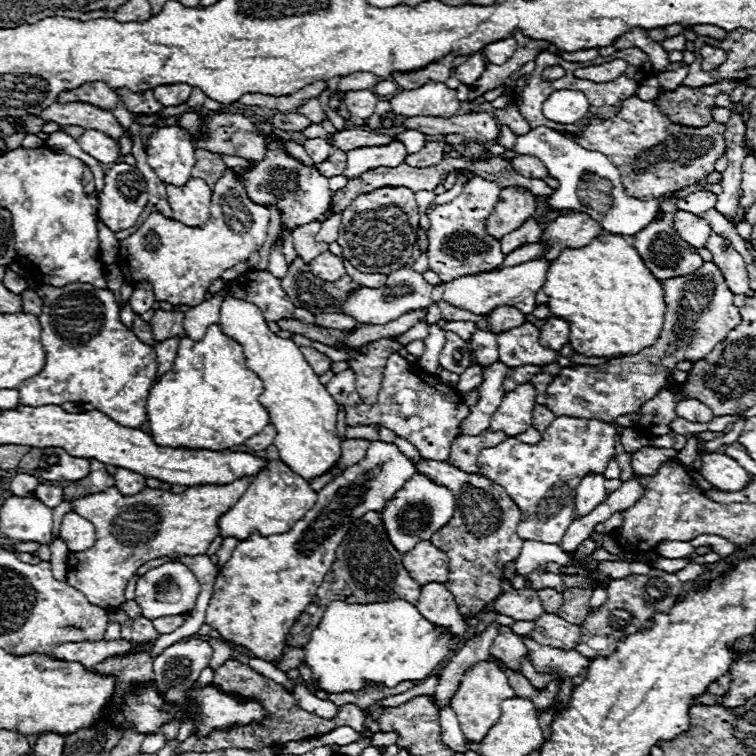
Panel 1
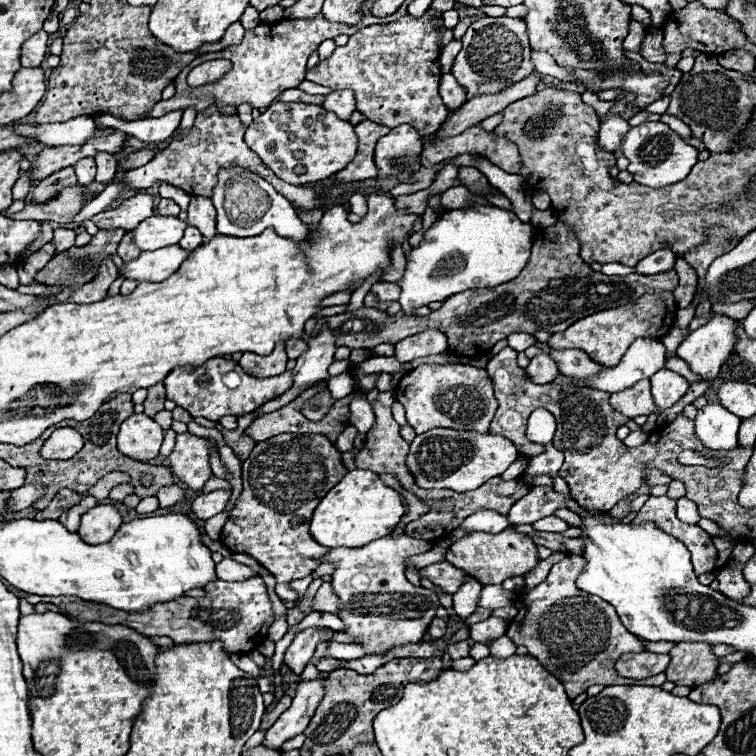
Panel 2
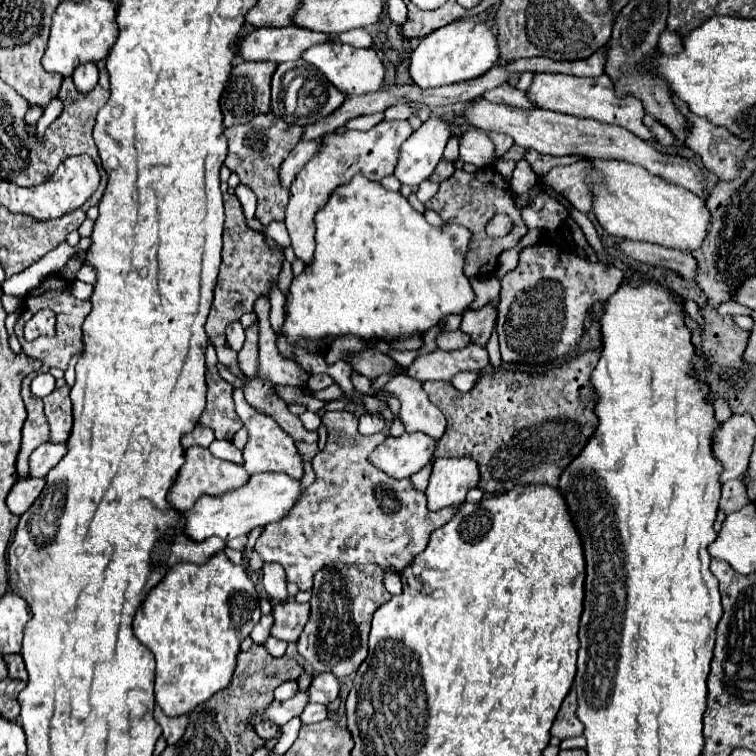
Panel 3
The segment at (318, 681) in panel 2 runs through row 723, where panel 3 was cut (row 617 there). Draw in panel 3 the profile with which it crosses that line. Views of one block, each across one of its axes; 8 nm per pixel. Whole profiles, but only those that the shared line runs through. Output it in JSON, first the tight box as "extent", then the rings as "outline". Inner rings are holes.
{"extent":[272,600,310,642],"outline":[[[286,600],[274,606],[274,628],[272,636],[286,642],[296,642],[300,632],[304,630],[310,616],[310,604],[298,604],[294,600]]]}

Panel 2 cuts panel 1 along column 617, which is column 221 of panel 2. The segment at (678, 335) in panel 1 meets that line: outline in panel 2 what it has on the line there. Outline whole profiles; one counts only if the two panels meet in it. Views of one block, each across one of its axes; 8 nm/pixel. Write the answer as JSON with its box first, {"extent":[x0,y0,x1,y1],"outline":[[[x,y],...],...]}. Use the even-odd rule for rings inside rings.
{"extent":[166,358,292,422],"outline":[[[212,358],[202,366],[182,366],[174,368],[166,380],[166,396],[190,412],[192,418],[204,416],[218,422],[222,416],[244,416],[260,408],[264,402],[282,396],[292,386],[292,372],[286,370],[276,378],[254,378],[248,376],[234,360]]]}

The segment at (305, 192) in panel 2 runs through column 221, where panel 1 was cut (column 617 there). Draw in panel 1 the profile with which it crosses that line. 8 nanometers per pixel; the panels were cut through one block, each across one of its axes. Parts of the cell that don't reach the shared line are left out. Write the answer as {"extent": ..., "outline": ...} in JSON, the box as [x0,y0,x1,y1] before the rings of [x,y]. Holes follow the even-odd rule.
{"extent":[572,96,726,200],"outline":[[[632,96],[632,100],[624,100],[618,114],[606,120],[590,120],[584,132],[572,136],[572,140],[608,156],[608,160],[616,164],[628,196],[650,200],[666,192],[686,188],[688,184],[696,184],[704,176],[712,174],[714,162],[726,152],[724,132],[726,126],[720,122],[712,122],[704,128],[678,126],[656,110],[654,100],[642,102]]]}

